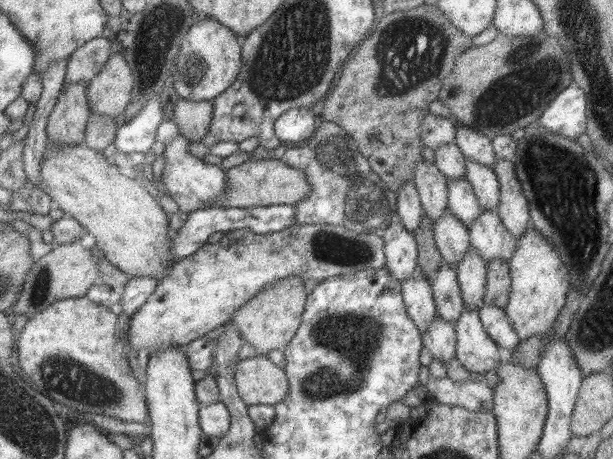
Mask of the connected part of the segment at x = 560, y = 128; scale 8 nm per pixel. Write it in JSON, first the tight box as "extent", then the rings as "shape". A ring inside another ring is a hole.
{"extent":[538,85,587,139],"shape":[[[571,85],[565,91],[561,91],[555,101],[547,106],[545,113],[541,115],[538,125],[548,133],[565,135],[569,139],[581,139],[587,137],[586,121],[587,94],[583,89]]]}

